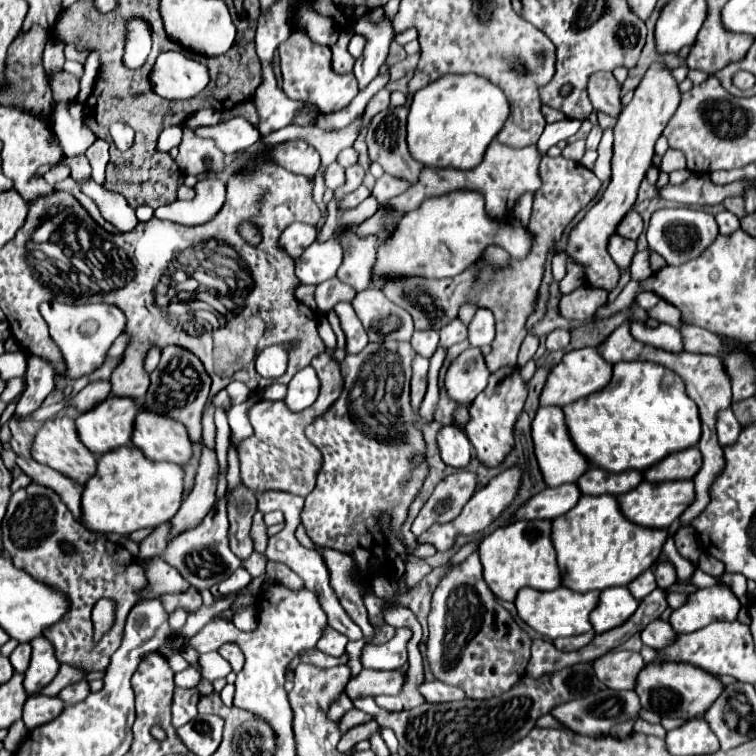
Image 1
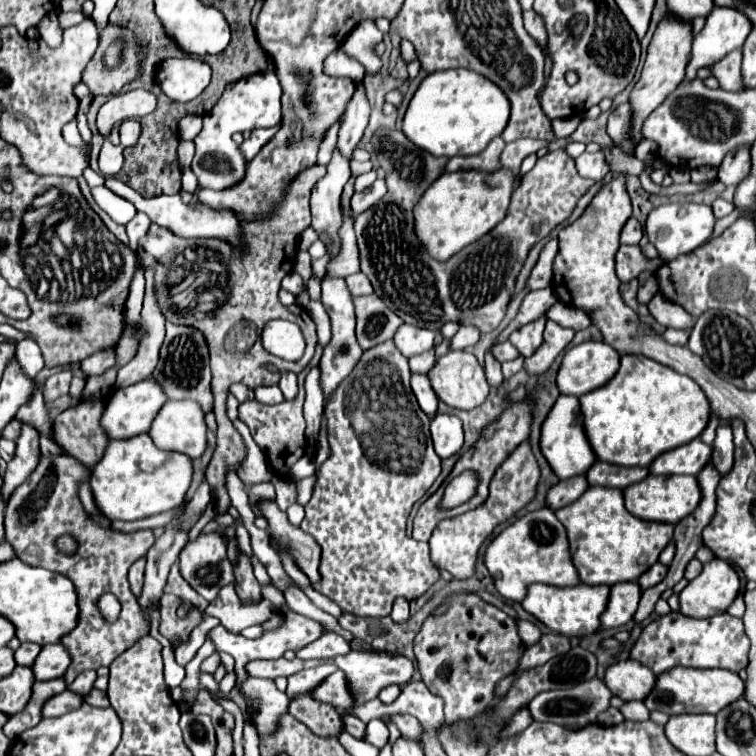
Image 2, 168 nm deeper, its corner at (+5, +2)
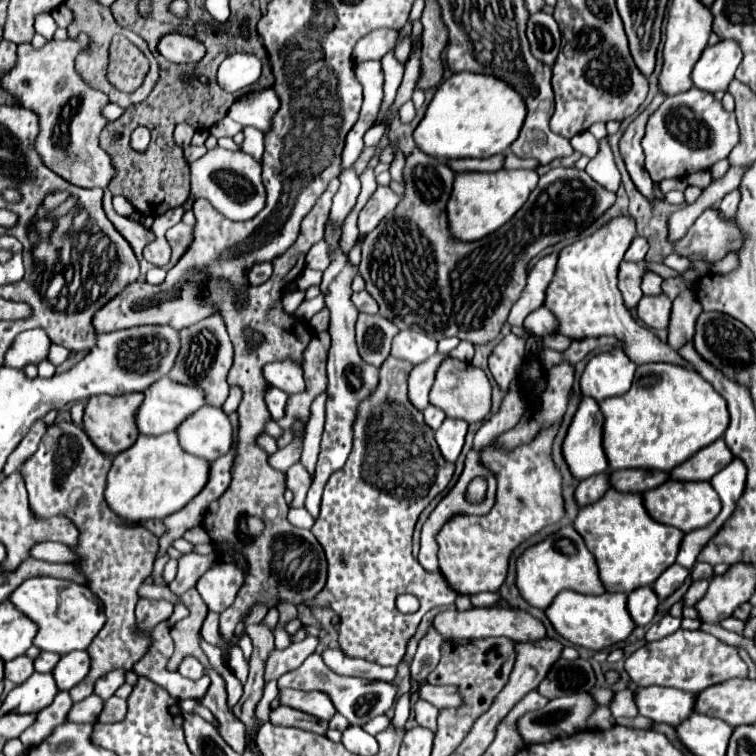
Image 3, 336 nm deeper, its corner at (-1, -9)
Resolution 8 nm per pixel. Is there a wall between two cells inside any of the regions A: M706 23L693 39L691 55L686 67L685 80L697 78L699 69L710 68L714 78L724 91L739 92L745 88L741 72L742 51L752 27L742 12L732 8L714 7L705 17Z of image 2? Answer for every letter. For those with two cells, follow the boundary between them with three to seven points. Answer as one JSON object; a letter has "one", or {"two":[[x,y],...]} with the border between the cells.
{"A":{"two":[[740,49],[731,50],[710,68]]}}

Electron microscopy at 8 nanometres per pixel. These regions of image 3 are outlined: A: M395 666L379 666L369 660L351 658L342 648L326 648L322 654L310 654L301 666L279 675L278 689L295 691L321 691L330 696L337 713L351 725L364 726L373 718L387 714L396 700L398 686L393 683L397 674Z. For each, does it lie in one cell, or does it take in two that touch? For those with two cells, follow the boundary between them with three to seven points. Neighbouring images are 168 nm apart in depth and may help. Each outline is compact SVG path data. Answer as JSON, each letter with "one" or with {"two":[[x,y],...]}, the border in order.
{"A":{"two":[[321,655],[320,657],[323,662],[337,673],[374,680],[381,679],[392,683]]}}

